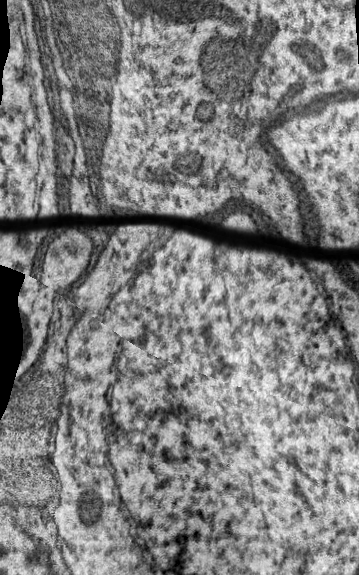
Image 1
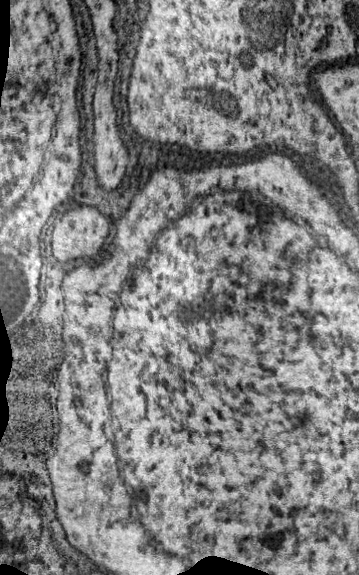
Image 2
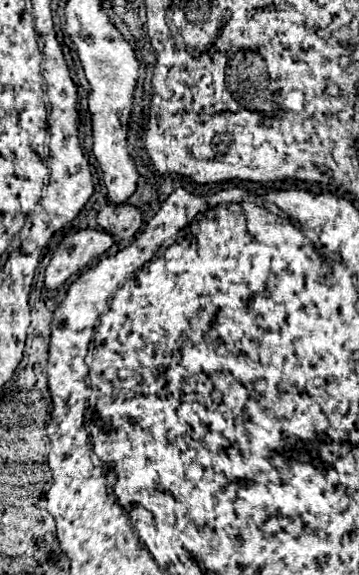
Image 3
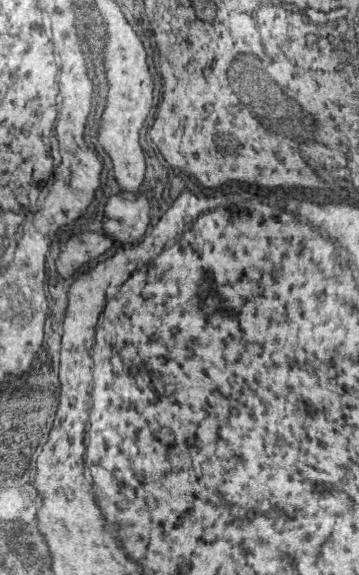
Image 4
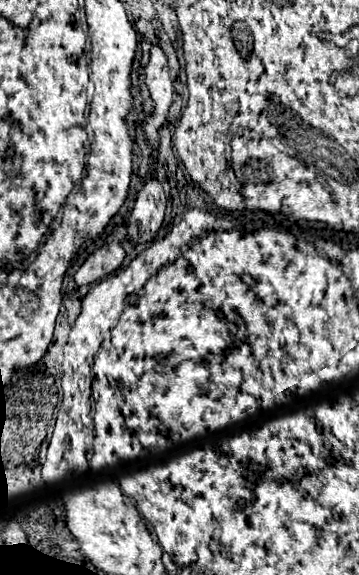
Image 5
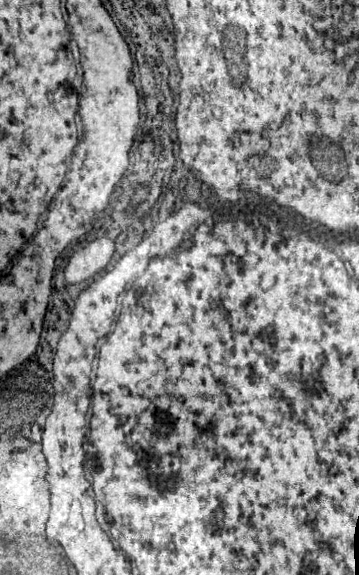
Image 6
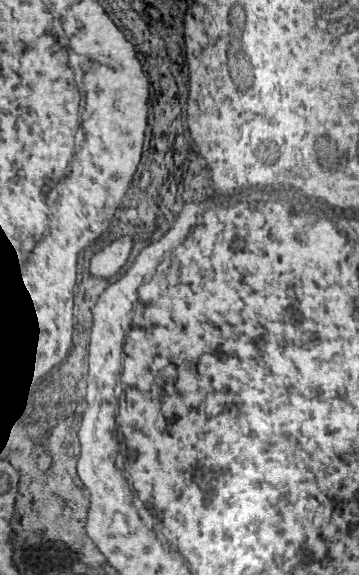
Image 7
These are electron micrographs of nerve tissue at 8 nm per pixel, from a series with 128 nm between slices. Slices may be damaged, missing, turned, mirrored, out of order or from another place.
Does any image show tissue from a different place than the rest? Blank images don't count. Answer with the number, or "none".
none

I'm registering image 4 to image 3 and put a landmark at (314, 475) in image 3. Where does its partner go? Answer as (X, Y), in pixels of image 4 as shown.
(308, 469)

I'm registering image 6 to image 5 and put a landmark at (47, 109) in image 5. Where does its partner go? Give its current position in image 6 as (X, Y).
(33, 126)

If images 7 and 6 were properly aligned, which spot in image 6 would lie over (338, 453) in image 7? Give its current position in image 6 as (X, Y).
(302, 483)

